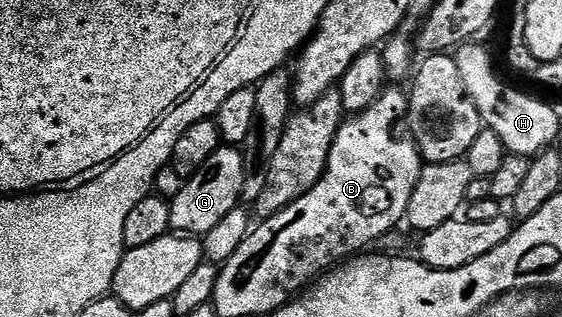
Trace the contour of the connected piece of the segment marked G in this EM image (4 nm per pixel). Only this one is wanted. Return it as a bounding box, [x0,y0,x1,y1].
[170,147,244,235]

